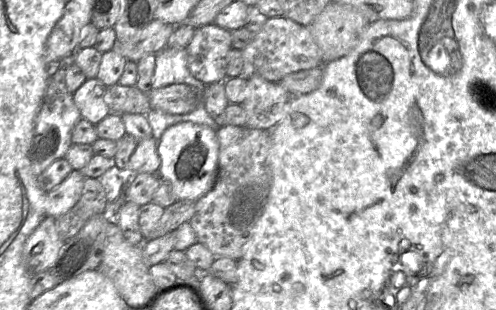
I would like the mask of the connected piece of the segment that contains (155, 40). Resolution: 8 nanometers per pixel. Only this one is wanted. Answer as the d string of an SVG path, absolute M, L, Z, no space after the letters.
M153 19L143 30L127 41L116 41L112 50L125 59L138 62L149 54L156 54L167 46L167 41L177 25Z

